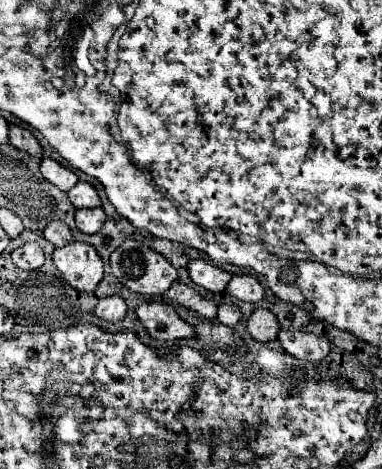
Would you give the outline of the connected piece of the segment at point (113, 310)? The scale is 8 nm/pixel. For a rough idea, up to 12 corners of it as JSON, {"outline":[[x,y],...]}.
{"outline":[[103,297],[95,315],[109,323],[121,321],[127,313],[125,299]]}

